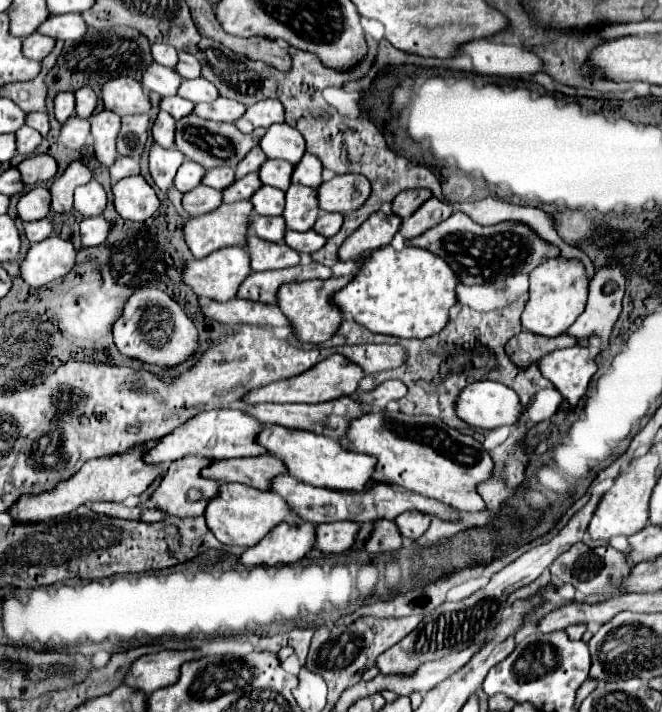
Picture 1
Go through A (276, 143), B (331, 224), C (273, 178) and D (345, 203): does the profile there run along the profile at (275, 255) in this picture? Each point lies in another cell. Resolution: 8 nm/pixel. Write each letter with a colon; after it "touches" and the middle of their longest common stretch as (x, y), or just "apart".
A: apart
B: apart
C: apart
D: apart

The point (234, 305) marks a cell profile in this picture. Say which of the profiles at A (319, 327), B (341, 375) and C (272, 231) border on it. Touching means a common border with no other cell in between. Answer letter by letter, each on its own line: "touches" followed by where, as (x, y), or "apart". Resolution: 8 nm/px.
A: touches (285, 315)
B: apart
C: apart

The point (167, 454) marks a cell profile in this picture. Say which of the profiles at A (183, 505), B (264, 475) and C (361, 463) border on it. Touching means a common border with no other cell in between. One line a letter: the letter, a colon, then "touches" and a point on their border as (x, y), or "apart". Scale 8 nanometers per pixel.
A: touches (194, 454)
B: touches (241, 457)
C: touches (261, 443)

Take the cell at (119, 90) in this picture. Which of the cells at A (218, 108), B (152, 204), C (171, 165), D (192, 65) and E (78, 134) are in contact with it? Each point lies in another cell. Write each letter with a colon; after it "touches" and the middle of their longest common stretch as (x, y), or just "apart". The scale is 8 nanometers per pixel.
A: apart
B: apart
C: apart
D: apart
E: apart

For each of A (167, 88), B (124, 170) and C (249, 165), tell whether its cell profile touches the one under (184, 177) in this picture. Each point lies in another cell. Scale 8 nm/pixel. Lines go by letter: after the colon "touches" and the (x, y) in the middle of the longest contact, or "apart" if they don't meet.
A: apart
B: apart
C: apart

